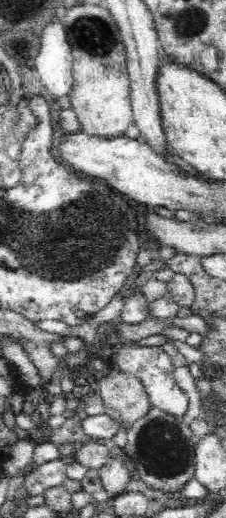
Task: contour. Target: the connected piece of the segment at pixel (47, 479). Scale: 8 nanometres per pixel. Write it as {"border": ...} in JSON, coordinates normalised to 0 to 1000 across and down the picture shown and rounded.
{"border":[[[265,880],[155,902],[102,931],[124,959],[190,956],[204,944],[274,936],[292,925],[292,888]]]}

